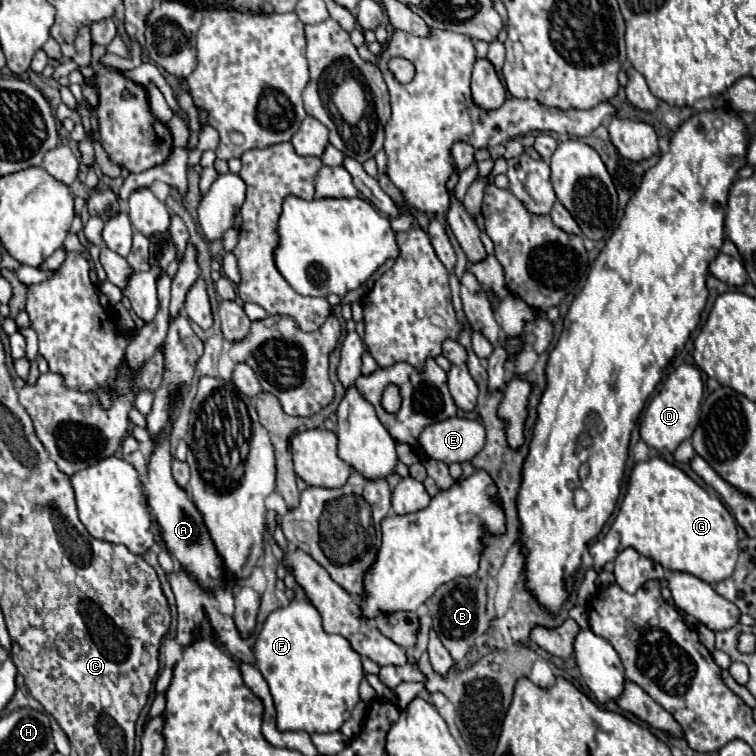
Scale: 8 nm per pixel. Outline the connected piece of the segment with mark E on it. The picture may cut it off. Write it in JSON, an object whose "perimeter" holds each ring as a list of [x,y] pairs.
{"perimeter":[[[448,418],[424,428],[418,440],[422,452],[444,464],[472,460],[484,446],[484,426],[468,418]]]}

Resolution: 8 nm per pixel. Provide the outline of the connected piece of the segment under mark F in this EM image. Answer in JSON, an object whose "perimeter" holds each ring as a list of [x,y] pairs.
{"perimeter":[[[292,572],[286,574],[284,584],[286,584],[286,588],[294,590],[294,598],[290,600],[290,604],[286,608],[278,608],[268,616],[268,620],[264,622],[256,642],[252,646],[252,652],[256,658],[256,668],[266,678],[270,692],[274,696],[274,706],[278,712],[276,726],[282,732],[286,732],[286,730],[302,730],[308,734],[336,732],[350,718],[354,706],[360,700],[358,688],[364,678],[360,654],[348,644],[348,640],[344,636],[324,632],[318,610],[312,606],[308,596],[304,596],[304,588],[300,588],[300,584],[296,584],[296,580],[292,580]]]}

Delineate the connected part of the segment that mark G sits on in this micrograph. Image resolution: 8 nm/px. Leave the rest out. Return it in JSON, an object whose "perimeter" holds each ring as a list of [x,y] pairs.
{"perimeter":[[[656,456],[646,462],[638,462],[632,468],[622,508],[618,508],[608,534],[590,544],[588,552],[594,558],[594,570],[602,572],[624,546],[636,548],[640,554],[660,562],[668,570],[688,572],[708,584],[716,584],[732,576],[736,566],[736,520],[716,496],[710,496],[678,466]]]}

